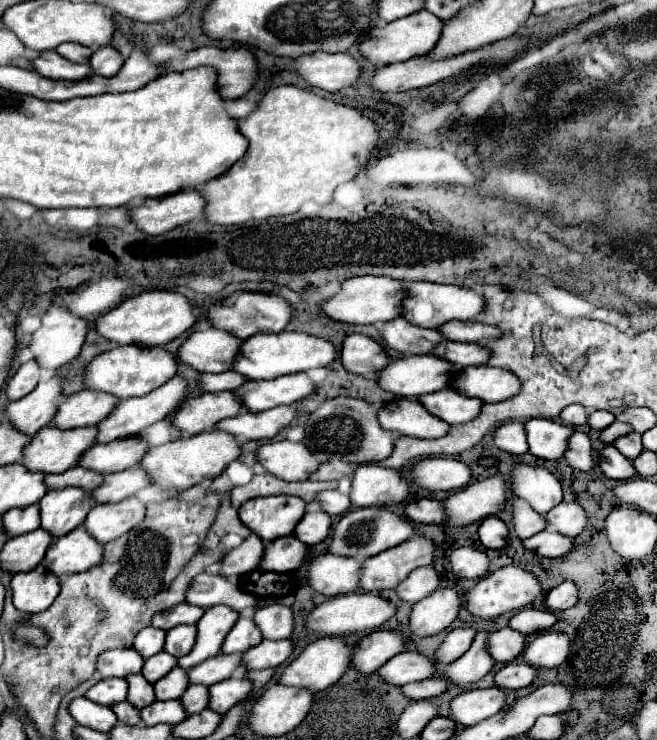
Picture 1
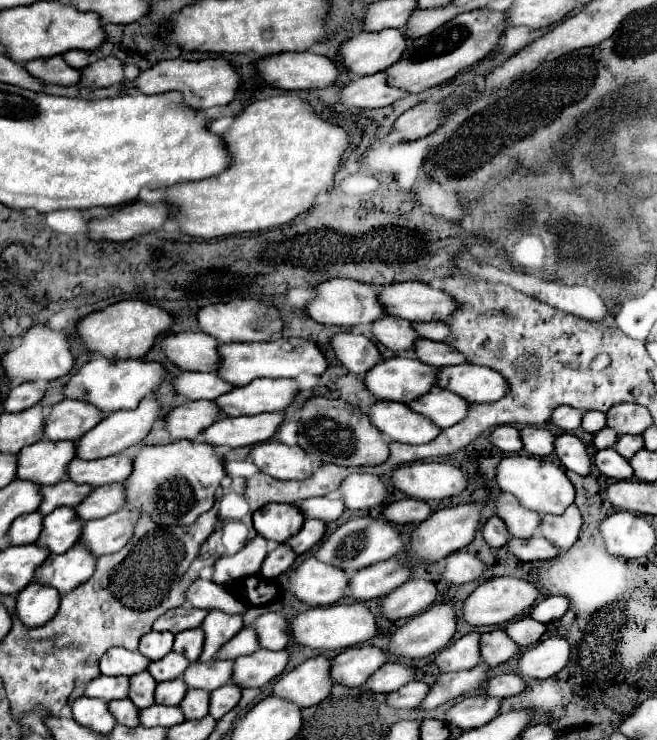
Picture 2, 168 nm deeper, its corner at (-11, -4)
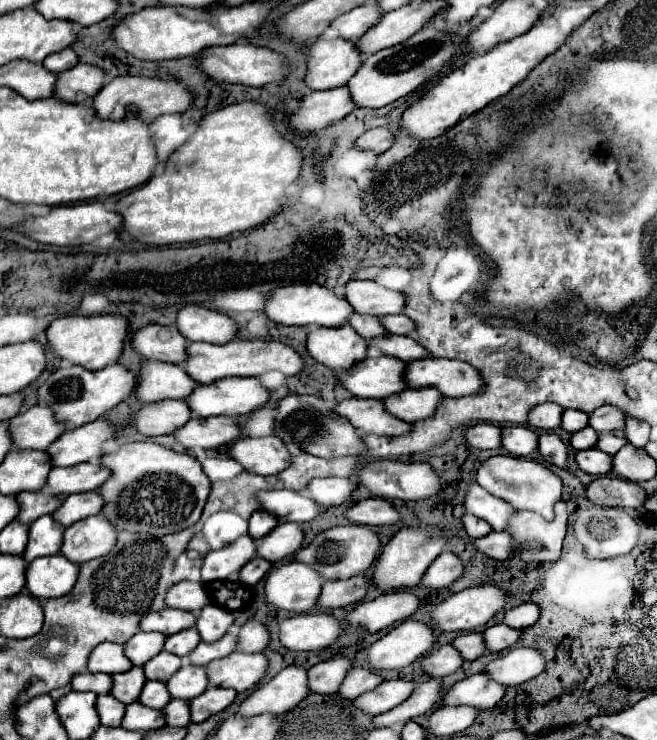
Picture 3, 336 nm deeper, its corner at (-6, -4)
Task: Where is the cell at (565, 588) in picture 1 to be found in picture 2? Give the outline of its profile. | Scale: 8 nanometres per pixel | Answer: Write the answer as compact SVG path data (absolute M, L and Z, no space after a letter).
M549 596L531 608L529 618L541 624L549 624L553 620L559 620L567 612L567 608L569 608L569 600L565 596Z

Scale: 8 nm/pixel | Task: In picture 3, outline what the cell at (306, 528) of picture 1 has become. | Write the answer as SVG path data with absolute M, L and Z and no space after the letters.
M280 522L268 536L258 542L258 556L270 562L290 558L304 544L304 528L296 522Z

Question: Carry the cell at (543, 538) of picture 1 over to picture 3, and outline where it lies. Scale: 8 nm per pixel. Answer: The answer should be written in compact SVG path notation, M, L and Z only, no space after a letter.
M490 532L476 540L476 548L494 560L508 560L514 554L514 546L514 538L508 532Z

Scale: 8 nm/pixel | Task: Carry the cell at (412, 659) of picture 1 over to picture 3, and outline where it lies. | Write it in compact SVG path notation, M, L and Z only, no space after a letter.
M352 668L350 676L346 676L346 680L342 682L338 694L342 694L348 700L354 700L364 692L374 690L382 682L384 682L384 678L370 668Z

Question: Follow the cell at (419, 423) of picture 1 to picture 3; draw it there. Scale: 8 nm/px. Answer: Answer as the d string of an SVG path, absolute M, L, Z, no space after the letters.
M350 398L346 402L340 402L334 408L334 412L338 412L340 416L346 416L352 422L352 426L356 426L356 430L360 430L362 434L402 436L412 432L412 426L388 414L388 410L380 400Z

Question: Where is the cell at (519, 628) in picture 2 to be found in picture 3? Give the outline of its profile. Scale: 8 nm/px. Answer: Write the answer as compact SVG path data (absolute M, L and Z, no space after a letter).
M496 624L484 630L484 640L486 640L488 652L500 652L520 640L520 630L510 628L506 624Z

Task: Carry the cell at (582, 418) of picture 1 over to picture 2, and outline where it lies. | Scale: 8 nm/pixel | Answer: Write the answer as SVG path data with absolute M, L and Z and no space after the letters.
M559 406L559 408L555 408L553 414L551 414L551 422L553 422L557 428L561 428L561 430L571 432L571 430L575 430L575 428L581 426L581 416L583 416L583 412L577 410L577 408Z

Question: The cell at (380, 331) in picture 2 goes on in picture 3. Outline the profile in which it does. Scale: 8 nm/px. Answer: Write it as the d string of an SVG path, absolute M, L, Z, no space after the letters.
M352 314L348 324L364 338L364 340L372 340L372 338L378 338L378 336L386 336L386 328L382 326L380 318L374 318L374 316L362 316L362 314Z

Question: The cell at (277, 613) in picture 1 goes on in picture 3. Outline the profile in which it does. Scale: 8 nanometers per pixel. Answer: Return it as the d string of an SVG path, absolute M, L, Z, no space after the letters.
M254 618L248 620L238 634L238 650L240 652L248 652L248 654L262 652L262 650L266 650L268 642L270 642L268 628L260 620L254 620Z

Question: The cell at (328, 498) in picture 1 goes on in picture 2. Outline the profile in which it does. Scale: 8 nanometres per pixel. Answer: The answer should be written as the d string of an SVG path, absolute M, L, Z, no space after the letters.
M327 496L305 498L305 500L295 502L295 506L299 508L299 512L305 518L317 518L317 520L323 520L323 522L337 520L345 510L341 498L327 498Z

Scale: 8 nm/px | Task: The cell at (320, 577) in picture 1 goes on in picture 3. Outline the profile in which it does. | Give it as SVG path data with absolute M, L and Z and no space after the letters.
M286 562L266 576L266 598L272 606L296 614L310 612L322 592L324 578L310 564Z

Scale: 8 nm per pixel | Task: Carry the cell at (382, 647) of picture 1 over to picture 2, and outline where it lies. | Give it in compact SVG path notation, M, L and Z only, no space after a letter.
M375 646L347 648L331 660L331 680L349 688L361 686L385 662L387 656Z

